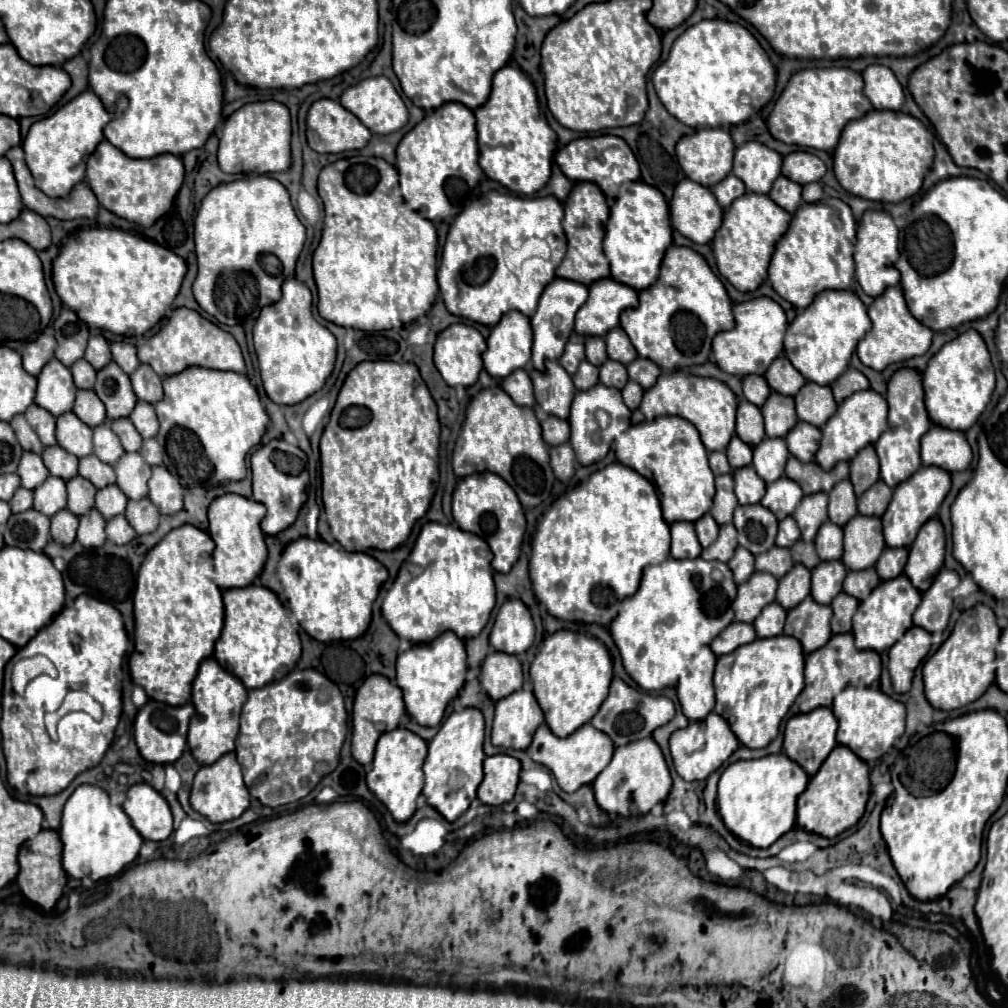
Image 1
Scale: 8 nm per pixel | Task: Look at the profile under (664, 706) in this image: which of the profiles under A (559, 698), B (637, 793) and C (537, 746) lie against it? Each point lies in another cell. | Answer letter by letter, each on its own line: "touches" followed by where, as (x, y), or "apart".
A: touches (604, 700)
B: touches (633, 741)
C: touches (603, 732)

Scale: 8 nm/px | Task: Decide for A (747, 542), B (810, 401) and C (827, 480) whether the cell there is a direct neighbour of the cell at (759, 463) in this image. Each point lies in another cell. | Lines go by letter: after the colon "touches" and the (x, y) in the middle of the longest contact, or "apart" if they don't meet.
A: apart
B: apart
C: touches (785, 464)

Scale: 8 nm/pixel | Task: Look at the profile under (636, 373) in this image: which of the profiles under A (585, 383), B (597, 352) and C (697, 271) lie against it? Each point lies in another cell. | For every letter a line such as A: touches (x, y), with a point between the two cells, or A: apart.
A: apart
B: apart
C: touches (651, 360)

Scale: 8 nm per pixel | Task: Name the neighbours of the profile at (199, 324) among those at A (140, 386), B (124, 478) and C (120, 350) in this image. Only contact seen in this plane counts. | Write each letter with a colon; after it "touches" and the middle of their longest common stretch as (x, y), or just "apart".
A: touches (152, 368)
B: apart
C: touches (136, 354)

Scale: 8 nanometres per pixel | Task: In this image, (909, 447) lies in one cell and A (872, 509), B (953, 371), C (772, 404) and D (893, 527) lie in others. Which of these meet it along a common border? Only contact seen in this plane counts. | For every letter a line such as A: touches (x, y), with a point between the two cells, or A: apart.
A: touches (886, 483)
B: touches (924, 399)
C: apart
D: touches (907, 477)

